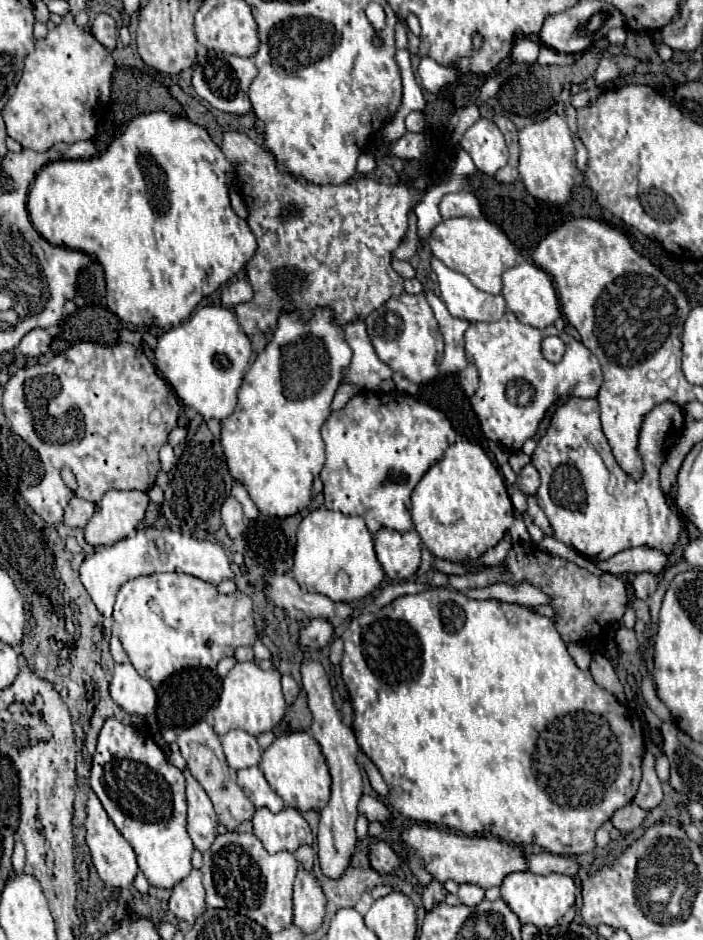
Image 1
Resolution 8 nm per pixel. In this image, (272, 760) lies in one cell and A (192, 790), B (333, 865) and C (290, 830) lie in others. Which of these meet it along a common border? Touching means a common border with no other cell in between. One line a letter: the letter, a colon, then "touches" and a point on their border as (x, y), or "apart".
A: apart
B: touches (327, 767)
C: touches (294, 808)

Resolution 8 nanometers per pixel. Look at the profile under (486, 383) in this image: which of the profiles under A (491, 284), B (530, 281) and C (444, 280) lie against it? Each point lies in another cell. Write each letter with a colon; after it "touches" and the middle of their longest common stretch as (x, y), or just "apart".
A: apart
B: touches (526, 323)
C: touches (490, 321)

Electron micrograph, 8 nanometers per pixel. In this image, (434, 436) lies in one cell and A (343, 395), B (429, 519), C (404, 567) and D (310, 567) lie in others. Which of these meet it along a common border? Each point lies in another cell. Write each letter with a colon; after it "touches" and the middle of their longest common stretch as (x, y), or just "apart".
A: touches (346, 403)
B: touches (419, 481)
C: touches (392, 529)
D: touches (351, 514)

